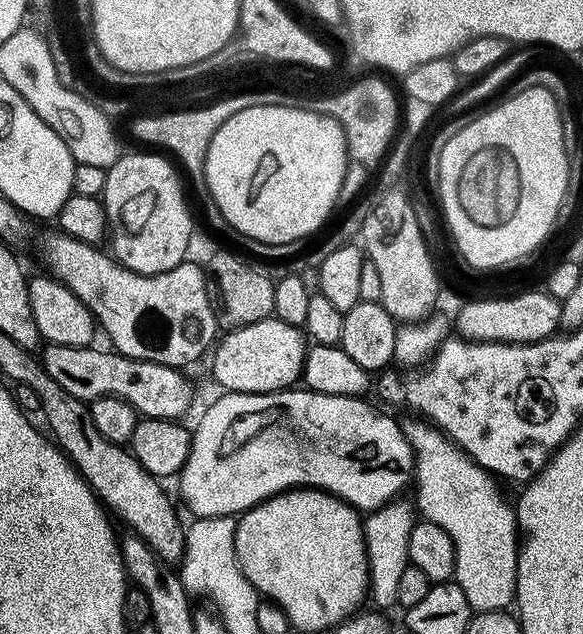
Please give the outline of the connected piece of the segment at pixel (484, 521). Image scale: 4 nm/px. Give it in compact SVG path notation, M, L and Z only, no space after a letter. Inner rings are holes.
M414 420L415 422L406 423L405 433L411 449L415 452L415 472L413 475L413 491L415 490L416 498L413 498L414 505L417 507L418 513L424 519L433 524L437 524L441 528L445 528L445 532L449 532L449 536L455 545L455 576L454 581L459 583L461 592L465 592L465 600L469 600L472 611L482 612L484 610L502 610L506 611L508 607L515 601L515 581L517 580L517 564L519 563L519 548L521 545L521 531L517 525L517 514L509 503L503 499L503 494L499 491L500 483L487 471L486 465L480 464L464 447L452 442L446 438L442 432L436 430L434 426L423 420Z

